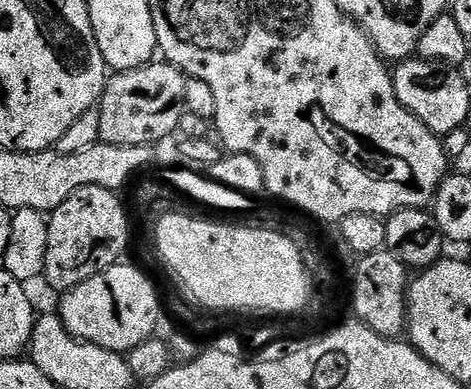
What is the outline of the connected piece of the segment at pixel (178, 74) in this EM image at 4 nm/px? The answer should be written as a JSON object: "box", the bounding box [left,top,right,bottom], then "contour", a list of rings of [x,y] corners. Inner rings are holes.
{"box":[97,63,187,147],"contour":[[[152,63],[143,65],[139,69],[130,69],[124,73],[115,73],[108,80],[103,89],[103,95],[99,98],[97,114],[99,113],[99,137],[98,140],[105,145],[117,147],[141,147],[142,145],[158,146],[158,141],[163,141],[172,132],[178,130],[181,123],[181,115],[186,110],[185,83],[187,74],[182,73],[176,65],[166,63]]]}

